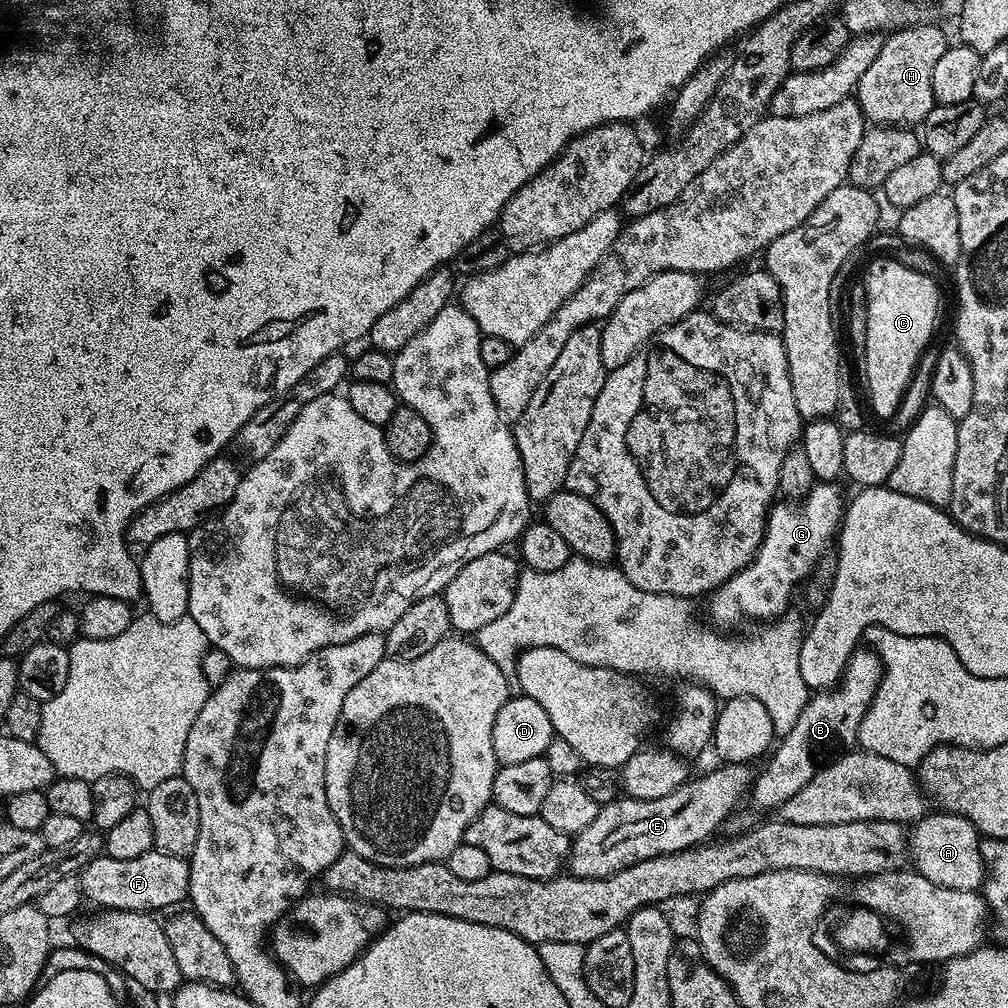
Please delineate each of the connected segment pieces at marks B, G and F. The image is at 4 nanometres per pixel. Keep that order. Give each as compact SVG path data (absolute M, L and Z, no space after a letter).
M860 646L846 662L836 687L809 695L798 722L779 741L780 749L778 744L767 757L768 765L755 773L750 785L750 800L752 796L754 807L778 810L787 800L794 798L794 794L798 794L798 790L802 790L802 786L806 786L806 782L810 782L810 778L814 778L821 768L857 747L859 727L872 704L883 673L884 664L880 661L880 655L867 646Z
M817 482L811 490L805 494L803 500L796 502L773 503L768 519L764 525L764 537L758 546L756 556L738 574L734 574L721 588L711 593L708 604L708 612L712 615L711 623L717 629L728 630L743 620L760 620L759 622L771 622L789 611L792 600L792 591L799 580L804 580L816 568L816 563L824 556L828 547L833 547L837 539L840 522L844 518L846 507L845 497L840 497L837 485L832 482Z
M150 851L147 852L146 854L141 854L139 858L110 858L109 856L107 856L106 854L101 854L98 856L95 856L94 859L91 860L91 862L89 864L87 864L83 870L79 873L79 878L80 878L80 885L82 886L82 894L84 895L84 900L87 901L87 903L92 903L92 904L97 904L95 907L97 909L100 910L115 910L118 912L146 912L149 914L156 914L159 913L159 908L172 908L175 909L177 906L180 905L176 905L175 904L180 904L180 903L185 903L185 901L188 900L188 887L190 886L190 870L188 869L188 865L189 865L189 861L187 859L185 859L185 857L182 856L171 856L170 854L166 854L165 852L158 852L158 851Z

